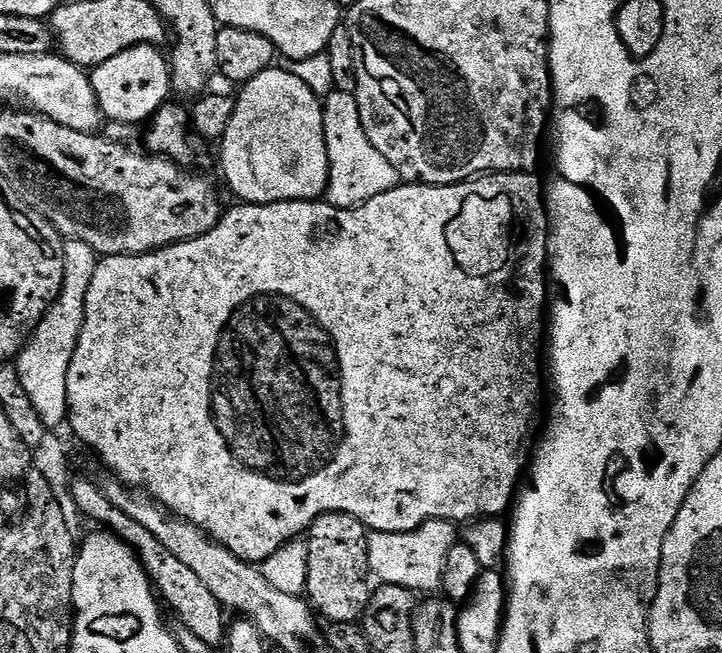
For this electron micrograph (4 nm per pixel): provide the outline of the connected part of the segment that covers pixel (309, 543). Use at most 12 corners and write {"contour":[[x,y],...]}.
{"contour":[[327,512],[306,533],[306,599],[325,621],[368,608],[369,529]]}

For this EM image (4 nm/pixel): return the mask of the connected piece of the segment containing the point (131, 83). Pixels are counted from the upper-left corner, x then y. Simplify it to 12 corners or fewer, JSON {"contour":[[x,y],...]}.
{"contour":[[139,44],[91,69],[100,111],[147,122],[169,99],[170,60]]}

